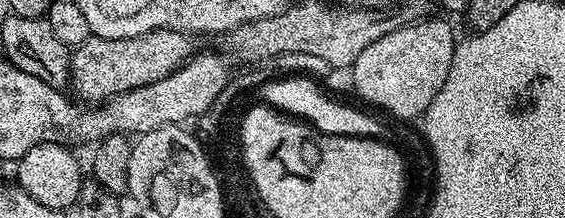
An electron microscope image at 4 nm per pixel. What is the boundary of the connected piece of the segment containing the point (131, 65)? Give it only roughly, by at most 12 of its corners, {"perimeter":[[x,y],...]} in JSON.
{"perimeter":[[173,29],[88,37],[71,84],[107,102],[158,83],[194,56]]}

